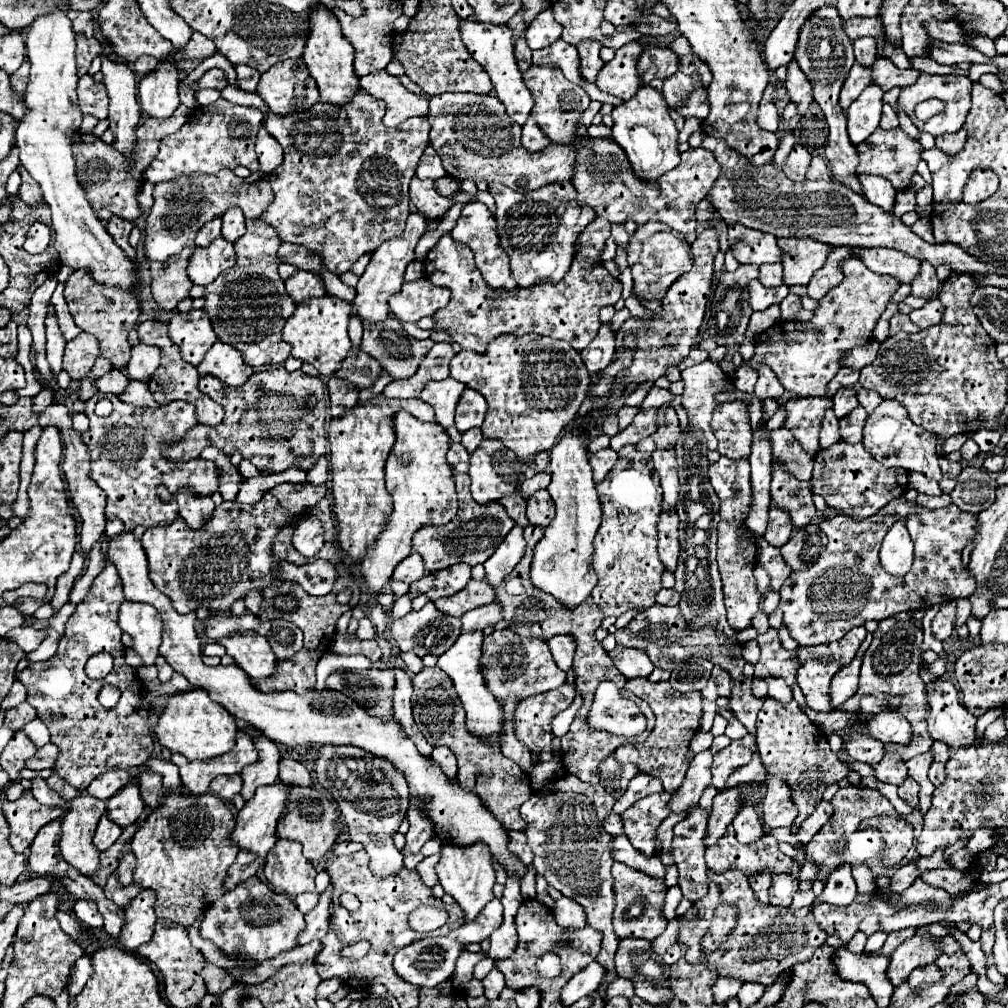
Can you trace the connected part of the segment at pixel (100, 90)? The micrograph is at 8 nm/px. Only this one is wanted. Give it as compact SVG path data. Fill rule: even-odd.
M84 74L78 80L78 106L82 114L92 114L100 120L108 116L108 96L102 82L94 82L92 76Z

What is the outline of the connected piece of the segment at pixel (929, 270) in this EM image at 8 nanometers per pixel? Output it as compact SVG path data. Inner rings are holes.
M922 262L922 270L918 278L914 278L912 286L912 296L920 298L934 298L934 294L940 290L940 280L936 276L936 270L930 266L930 262Z

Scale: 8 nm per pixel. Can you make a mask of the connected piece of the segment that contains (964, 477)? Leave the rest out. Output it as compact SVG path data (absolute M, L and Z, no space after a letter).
M964 466L964 470L958 476L956 488L950 492L952 504L956 504L960 510L978 514L994 502L994 492L998 484L994 480L994 474L988 474L976 466Z

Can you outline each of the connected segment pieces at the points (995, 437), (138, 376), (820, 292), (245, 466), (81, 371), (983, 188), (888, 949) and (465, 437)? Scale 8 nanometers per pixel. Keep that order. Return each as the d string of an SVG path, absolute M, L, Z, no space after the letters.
M1000 428L1000 430L976 430L976 432L972 432L972 438L976 440L976 444L980 446L982 452L990 452L998 444L1002 430L1004 428Z
M138 344L132 348L132 358L128 362L128 378L148 382L160 362L160 348L150 344Z
M848 246L834 248L830 252L826 268L818 270L818 274L814 274L814 278L808 282L808 296L814 300L820 300L828 290L838 286L838 282L844 280L842 262L848 260L852 254L854 254L854 248L848 248Z
M242 460L238 466L239 472L244 476L245 479L256 477L256 476L267 476L268 472L260 472L256 466L254 466L249 460Z
M86 332L70 340L64 350L64 370L72 380L82 380L88 376L90 368L98 358L98 340Z
M978 168L966 182L966 204L978 204L996 192L998 178L992 170Z
M906 928L906 930L900 930L900 932L894 932L894 934L890 934L888 936L888 940L884 942L884 946L882 946L882 954L886 954L886 956L890 956L906 938L910 938L914 934L914 930L912 928Z
M470 428L466 432L462 432L462 446L468 450L468 452L474 452L478 448L478 444L482 442L482 432L480 428Z

